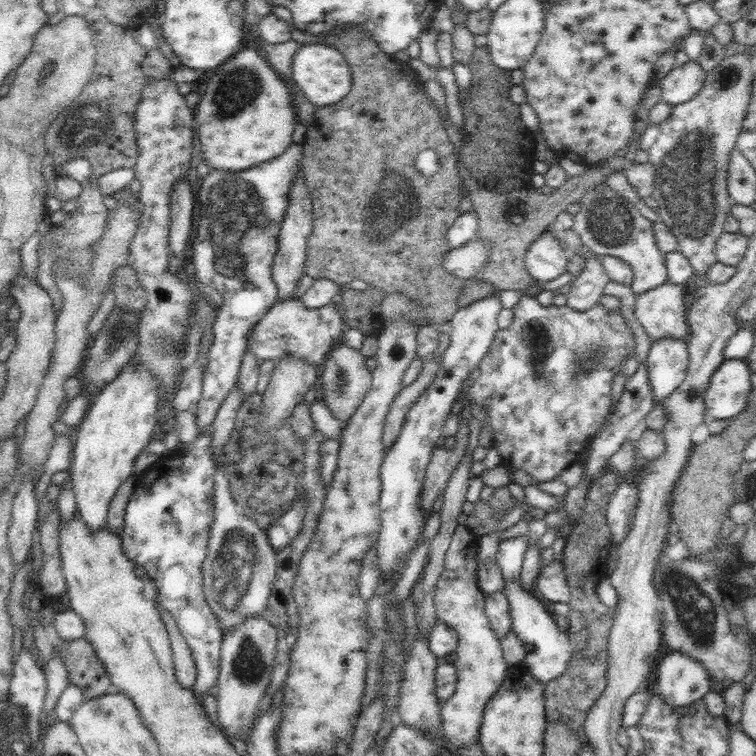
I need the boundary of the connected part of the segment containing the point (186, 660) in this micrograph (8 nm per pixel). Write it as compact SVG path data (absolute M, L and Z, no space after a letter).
M180 629L168 632L168 634L173 653L176 680L180 683L180 686L191 688L196 682L197 671L190 647L182 636Z

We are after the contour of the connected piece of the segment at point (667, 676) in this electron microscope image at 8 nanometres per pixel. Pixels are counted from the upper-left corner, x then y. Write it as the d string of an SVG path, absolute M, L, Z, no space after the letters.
M665 650L657 669L658 694L670 706L684 709L710 691L704 666L683 652Z

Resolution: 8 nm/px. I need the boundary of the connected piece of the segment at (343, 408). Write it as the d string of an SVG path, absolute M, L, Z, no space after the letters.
M342 341L334 347L327 355L323 366L320 367L318 384L323 388L323 401L341 423L348 422L348 419L356 412L363 401L365 394L371 387L371 371L366 367L366 357L360 351L348 347Z

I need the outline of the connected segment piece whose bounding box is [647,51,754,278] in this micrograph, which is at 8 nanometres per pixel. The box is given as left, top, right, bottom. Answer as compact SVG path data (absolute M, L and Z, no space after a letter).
M744 51L736 57L722 59L714 70L707 73L702 89L692 101L673 105L670 119L661 125L658 138L647 150L649 161L656 170L653 197L659 206L658 216L671 228L677 238L678 250L690 261L693 274L699 278L706 277L709 268L718 261L717 240L724 232L724 222L731 212L728 203L728 167L750 106L750 93L754 84L753 58L752 54Z

